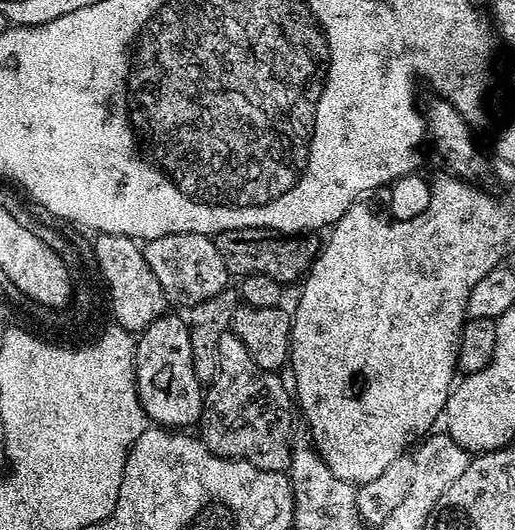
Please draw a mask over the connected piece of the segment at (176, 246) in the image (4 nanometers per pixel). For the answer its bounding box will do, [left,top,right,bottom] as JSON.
[143,234,230,308]

